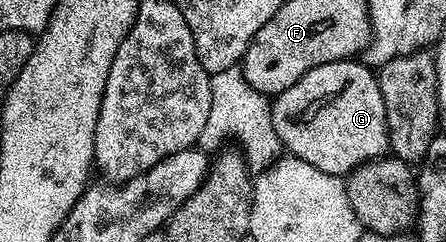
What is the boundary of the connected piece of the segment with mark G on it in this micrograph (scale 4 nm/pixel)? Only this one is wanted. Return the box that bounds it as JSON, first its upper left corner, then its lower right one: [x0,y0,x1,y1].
[270,59,390,177]

